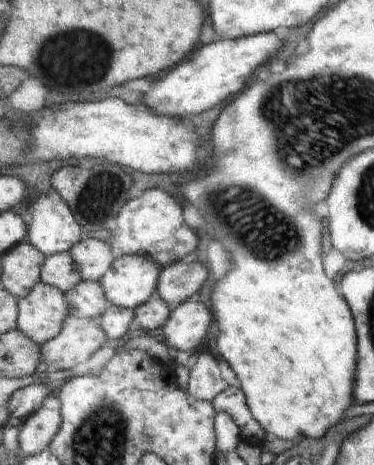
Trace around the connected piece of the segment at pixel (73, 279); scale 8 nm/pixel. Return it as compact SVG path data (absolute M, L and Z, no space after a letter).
M65 252L46 256L40 280L66 293L74 289L82 279L72 255Z

